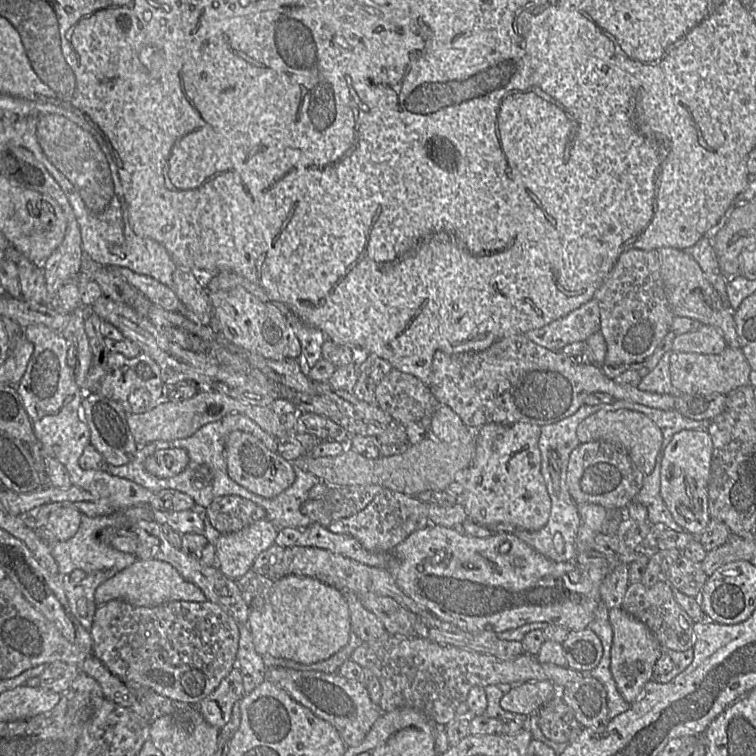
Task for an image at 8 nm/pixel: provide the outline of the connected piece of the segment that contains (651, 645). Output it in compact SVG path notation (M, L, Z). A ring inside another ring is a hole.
M623 607L610 609L609 621L613 629L612 676L623 698L633 704L641 696L646 683L654 677L656 662L664 650L650 629Z

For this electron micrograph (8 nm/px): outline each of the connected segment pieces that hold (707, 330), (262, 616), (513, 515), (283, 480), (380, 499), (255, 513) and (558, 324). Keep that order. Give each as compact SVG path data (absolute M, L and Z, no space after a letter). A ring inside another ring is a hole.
M702 324L696 331L677 335L673 342L672 351L720 354L726 347L726 341L717 328Z
M286 575L270 580L249 600L249 623L256 652L301 664L328 659L349 641L348 604L337 588L307 576Z
M526 422L487 424L475 431L476 450L461 495L468 518L488 528L499 523L537 531L551 514L551 498L541 471L541 426Z
M236 430L228 435L225 458L230 478L263 498L273 498L281 494L293 484L296 478L292 462L268 449L259 438L247 432Z
M383 489L363 510L348 518L332 522L327 528L336 534L352 536L370 552L389 554L414 531L425 528L429 524L428 504L415 496Z
M237 495L217 497L205 508L211 525L222 535L238 532L266 518L266 510Z
M593 298L568 315L524 335L544 348L561 352L566 345L587 341L591 335L600 331L600 328L599 304L596 298Z

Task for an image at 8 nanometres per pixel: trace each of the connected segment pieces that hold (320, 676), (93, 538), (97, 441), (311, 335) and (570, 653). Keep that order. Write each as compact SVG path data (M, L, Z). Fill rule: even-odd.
M274 667L266 670L265 679L285 690L292 699L334 726L348 748L361 744L381 715L379 707L372 703L364 684L361 681L346 679L339 673Z
M149 505L131 507L97 517L89 517L82 514L79 529L72 538L64 542L56 542L49 545L51 554L58 565L59 573L64 575L62 588L70 611L88 632L91 629L93 616L97 608L94 602L94 594L97 587L136 561L134 554L121 552L102 542L100 533L108 527L129 529L134 523L141 520L153 521L153 510ZM76 569L83 570L86 573L86 577L79 583L72 584L68 575ZM79 599L84 599L86 602L87 609L84 616L78 613L77 602Z
M99 392L84 394L81 405L83 418L90 430L90 445L102 455L106 463L121 466L131 461L137 451L137 445L127 425L127 414L123 406Z
M269 300L289 321L301 343L300 366L303 374L307 375L307 368L314 367L322 357L322 346L326 335L318 328L305 323L295 312L282 302Z
M589 627L570 631L562 643L567 666L582 673L589 673L600 663L604 648L602 641Z

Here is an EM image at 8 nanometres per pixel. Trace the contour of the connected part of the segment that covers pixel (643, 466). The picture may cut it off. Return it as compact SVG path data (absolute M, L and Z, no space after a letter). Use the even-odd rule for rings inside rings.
M629 409L601 410L590 415L579 424L577 437L582 444L602 440L623 449L645 476L654 471L663 444L661 429L645 414Z

